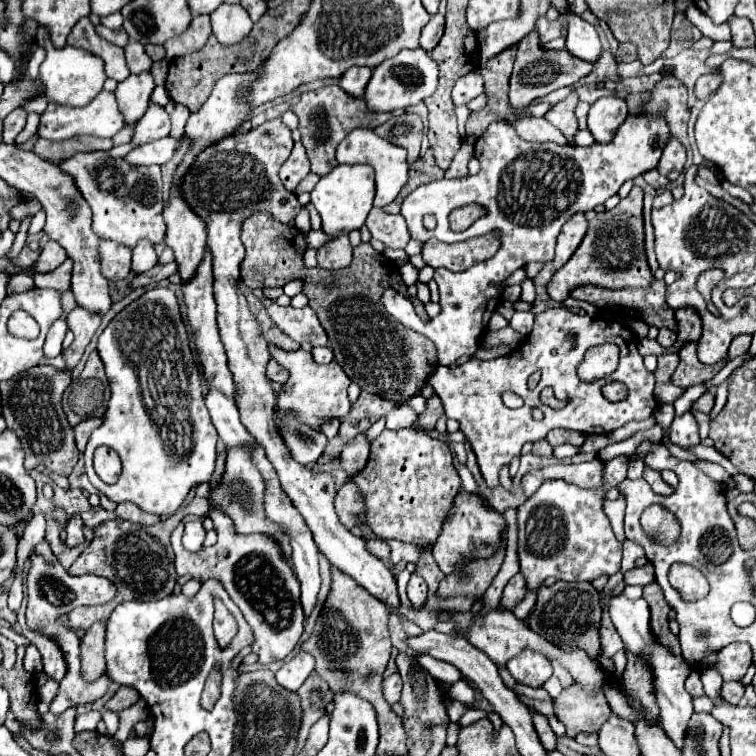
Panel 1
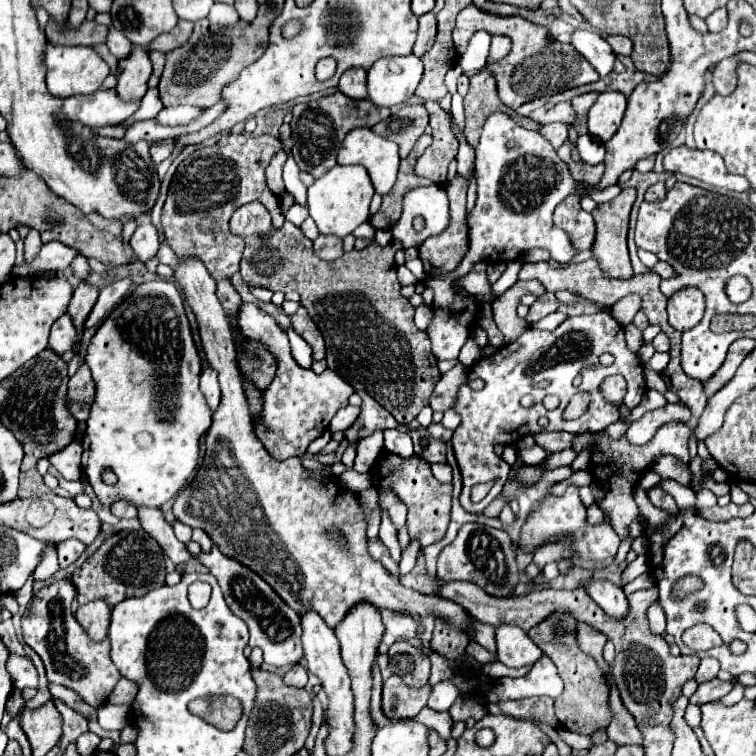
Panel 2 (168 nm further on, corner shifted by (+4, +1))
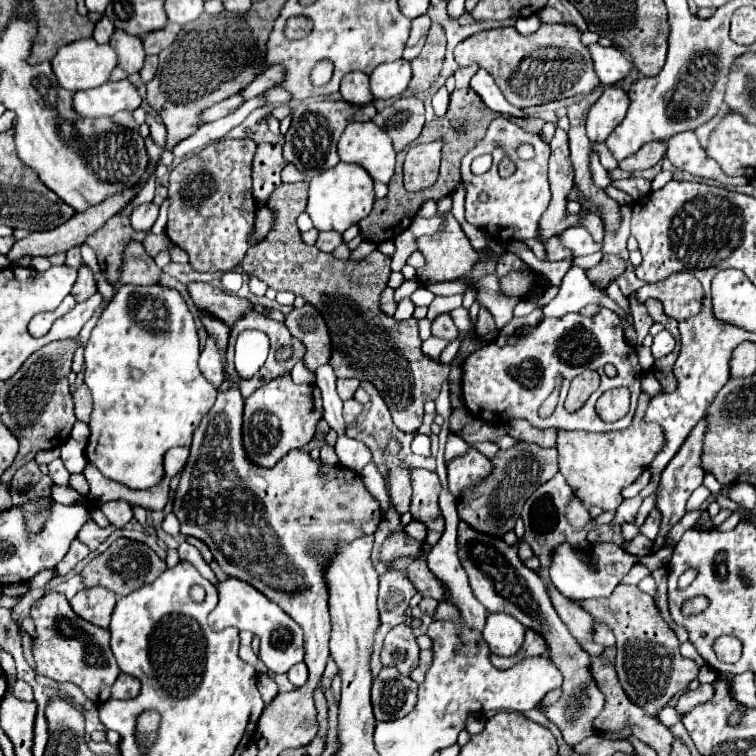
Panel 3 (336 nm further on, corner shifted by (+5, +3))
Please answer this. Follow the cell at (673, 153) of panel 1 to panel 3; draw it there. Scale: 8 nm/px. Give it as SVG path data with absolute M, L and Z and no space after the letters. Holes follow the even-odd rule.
M684 131L668 139L668 159L676 169L688 171L694 176L714 179L720 185L744 185L746 177L730 177L722 173L720 165L706 155L694 131Z

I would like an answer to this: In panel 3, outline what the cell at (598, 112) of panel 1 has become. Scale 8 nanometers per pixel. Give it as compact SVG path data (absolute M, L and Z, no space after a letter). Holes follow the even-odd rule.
M606 87L602 97L594 103L588 113L586 131L590 141L602 143L614 131L614 127L624 119L628 111L628 93L620 87Z

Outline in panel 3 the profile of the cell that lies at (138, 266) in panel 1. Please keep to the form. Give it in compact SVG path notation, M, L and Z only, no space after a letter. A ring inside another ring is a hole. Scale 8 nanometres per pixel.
M144 203L144 205L138 205L132 209L130 221L132 221L132 227L136 231L150 231L156 217L158 217L158 205L156 203Z

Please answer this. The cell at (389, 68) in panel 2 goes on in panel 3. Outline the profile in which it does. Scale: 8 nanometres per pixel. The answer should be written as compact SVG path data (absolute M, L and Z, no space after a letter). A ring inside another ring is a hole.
M398 59L394 63L382 63L370 75L372 93L376 99L398 97L406 91L410 79L412 79L412 69L408 61Z

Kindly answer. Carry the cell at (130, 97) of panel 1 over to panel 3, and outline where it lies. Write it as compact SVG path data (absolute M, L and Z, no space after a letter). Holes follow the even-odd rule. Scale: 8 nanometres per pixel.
M116 29L110 39L114 41L114 51L118 53L118 65L124 67L128 73L140 71L140 67L144 63L142 39L134 37L134 35L128 35L122 29Z

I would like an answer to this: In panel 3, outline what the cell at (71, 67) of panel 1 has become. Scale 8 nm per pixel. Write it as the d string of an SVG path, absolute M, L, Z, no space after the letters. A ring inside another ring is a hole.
M92 37L64 45L52 59L58 83L68 91L82 91L106 83L116 65L112 45L100 45Z

